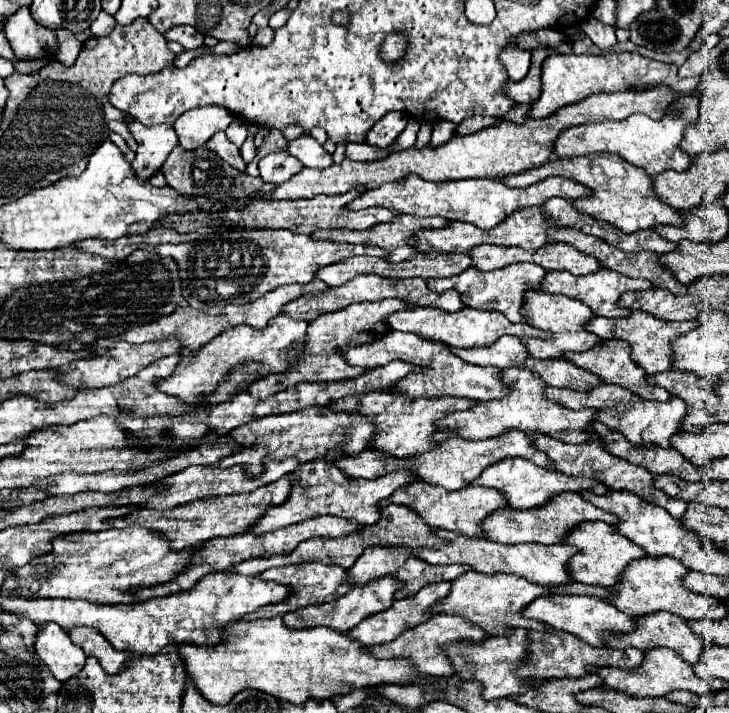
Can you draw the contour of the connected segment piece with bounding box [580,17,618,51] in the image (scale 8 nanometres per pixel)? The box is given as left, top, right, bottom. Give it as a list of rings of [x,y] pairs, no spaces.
[[[588,17],[580,23],[580,29],[584,29],[584,33],[592,39],[592,43],[600,49],[610,49],[612,45],[616,45],[616,35],[614,35],[614,27],[612,25],[604,25],[594,17]]]

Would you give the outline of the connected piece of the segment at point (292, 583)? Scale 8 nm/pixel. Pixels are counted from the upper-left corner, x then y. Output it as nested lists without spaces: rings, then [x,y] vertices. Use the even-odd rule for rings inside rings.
[[[298,563],[298,565],[286,565],[286,567],[272,567],[272,569],[260,573],[258,577],[266,579],[266,581],[276,581],[276,583],[288,585],[292,589],[292,595],[288,599],[284,599],[282,603],[276,603],[274,607],[268,607],[268,609],[260,607],[258,611],[248,615],[246,619],[272,619],[276,615],[284,615],[284,613],[296,611],[306,605],[328,603],[328,601],[334,601],[336,597],[348,593],[348,589],[354,587],[354,583],[348,579],[346,569],[342,569],[338,565],[322,565],[322,563]]]

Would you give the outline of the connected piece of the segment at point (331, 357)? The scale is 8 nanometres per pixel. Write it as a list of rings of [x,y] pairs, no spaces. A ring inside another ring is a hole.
[[[388,299],[388,301],[378,301],[378,303],[356,303],[356,305],[348,305],[348,309],[340,309],[340,311],[332,311],[332,313],[324,313],[322,317],[314,319],[308,327],[308,337],[306,337],[306,353],[300,361],[296,361],[296,373],[288,375],[288,387],[292,387],[292,383],[332,383],[332,381],[346,381],[346,379],[356,379],[360,377],[364,371],[368,371],[366,367],[352,367],[346,363],[344,359],[344,351],[356,345],[366,345],[372,343],[376,339],[380,339],[384,333],[388,333],[388,315],[396,313],[396,311],[404,311],[404,309],[412,309],[414,305],[404,305],[404,301],[396,301],[396,299]]]

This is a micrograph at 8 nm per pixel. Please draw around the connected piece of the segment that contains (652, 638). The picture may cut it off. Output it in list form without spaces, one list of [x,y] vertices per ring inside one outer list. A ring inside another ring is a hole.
[[[652,613],[652,615],[644,615],[640,619],[636,619],[640,625],[636,629],[636,633],[626,633],[620,637],[606,637],[608,647],[612,649],[626,649],[626,647],[636,647],[642,651],[654,649],[654,647],[668,647],[674,649],[678,655],[682,655],[682,659],[686,659],[688,663],[696,665],[696,661],[700,661],[700,657],[704,655],[704,649],[710,645],[708,641],[704,641],[704,637],[698,637],[698,633],[694,633],[688,625],[688,621],[672,615],[672,613]]]

